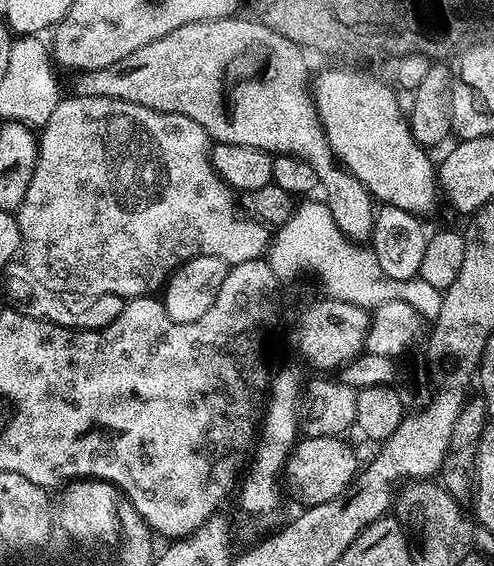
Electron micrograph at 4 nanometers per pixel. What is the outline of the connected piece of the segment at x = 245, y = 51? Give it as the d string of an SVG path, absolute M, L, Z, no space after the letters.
M223 18L221 20L197 20L196 22L188 22L184 26L180 26L176 30L166 32L159 40L150 40L144 46L140 46L140 50L136 50L132 54L128 54L128 58L120 58L120 62L116 62L107 68L101 68L96 72L85 73L76 88L77 93L81 96L107 96L108 98L116 98L124 102L132 102L136 106L148 106L148 110L156 110L157 112L171 112L172 114L180 114L192 118L199 126L210 136L211 141L219 144L235 144L236 146L252 146L259 148L271 154L289 154L298 158L304 158L312 170L316 170L318 175L318 183L321 191L326 191L324 202L328 206L328 210L332 214L332 218L336 222L336 226L340 226L343 234L353 242L369 241L374 235L376 201L371 196L370 191L364 186L364 182L360 182L360 178L356 178L347 172L341 164L338 163L332 146L326 137L326 131L322 128L322 123L318 118L318 111L314 106L314 100L311 91L308 89L308 76L306 80L306 60L303 49L293 44L288 38L282 37L278 33L274 33L272 29L258 22L257 19L251 20L234 20L235 18Z

